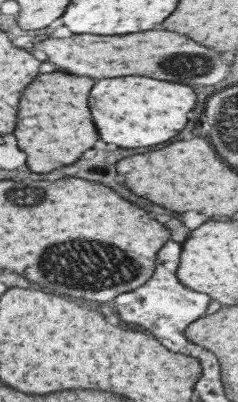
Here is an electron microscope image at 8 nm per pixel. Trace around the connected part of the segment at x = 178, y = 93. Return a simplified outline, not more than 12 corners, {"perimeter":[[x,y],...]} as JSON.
{"perimeter":[[147,77],[99,79],[99,139],[151,147],[187,123],[195,93]]}

